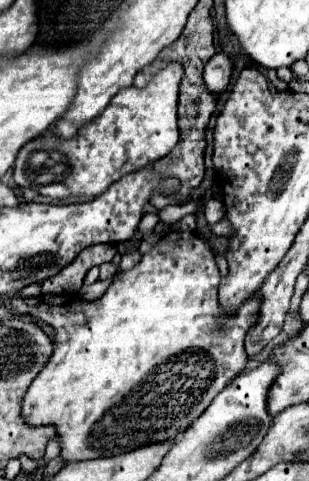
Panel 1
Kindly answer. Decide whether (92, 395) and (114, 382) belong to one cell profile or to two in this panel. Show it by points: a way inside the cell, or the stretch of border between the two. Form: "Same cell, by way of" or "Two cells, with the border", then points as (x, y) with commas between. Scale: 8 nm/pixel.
Same cell, by way of (107, 373)

